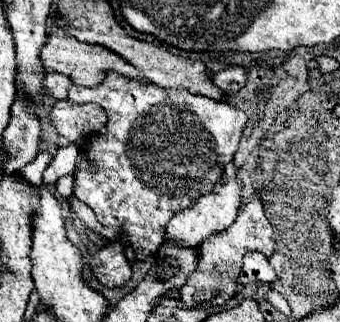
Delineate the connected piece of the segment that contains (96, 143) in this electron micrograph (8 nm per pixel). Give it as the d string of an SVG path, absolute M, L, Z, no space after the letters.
M109 71L107 77L95 87L69 89L69 103L99 103L109 121L91 137L91 143L81 149L75 169L73 195L89 205L105 227L123 227L137 259L145 259L165 241L165 225L169 219L193 205L201 195L209 193L221 177L225 165L233 159L243 137L247 113L223 101L213 101L203 95L191 95L187 89L163 89L153 83L123 77Z

